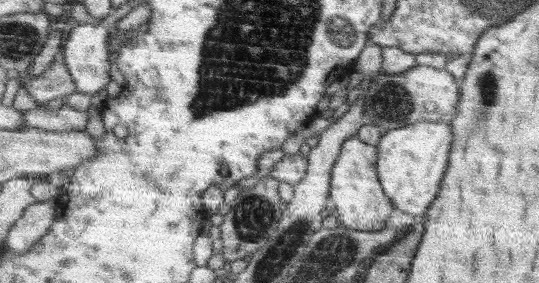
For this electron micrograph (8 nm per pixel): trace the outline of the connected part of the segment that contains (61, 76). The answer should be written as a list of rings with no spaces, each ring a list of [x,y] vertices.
[[[65,59],[54,62],[53,66],[43,75],[36,80],[32,80],[30,84],[26,85],[26,90],[35,98],[39,106],[53,106],[60,104],[64,96],[70,96],[74,92],[79,92],[76,79],[72,77],[71,70]]]

